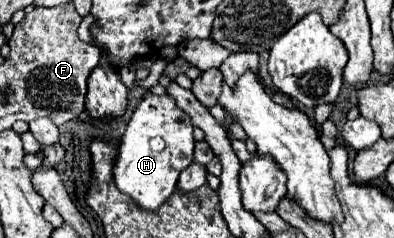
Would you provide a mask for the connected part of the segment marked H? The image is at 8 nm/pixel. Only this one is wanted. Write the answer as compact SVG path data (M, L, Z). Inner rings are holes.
M169 94L145 96L135 108L121 138L119 156L113 168L117 188L129 194L141 208L157 210L173 194L181 170L193 162L193 146L191 118L175 104L175 100ZM161 140L165 142L163 150Z

